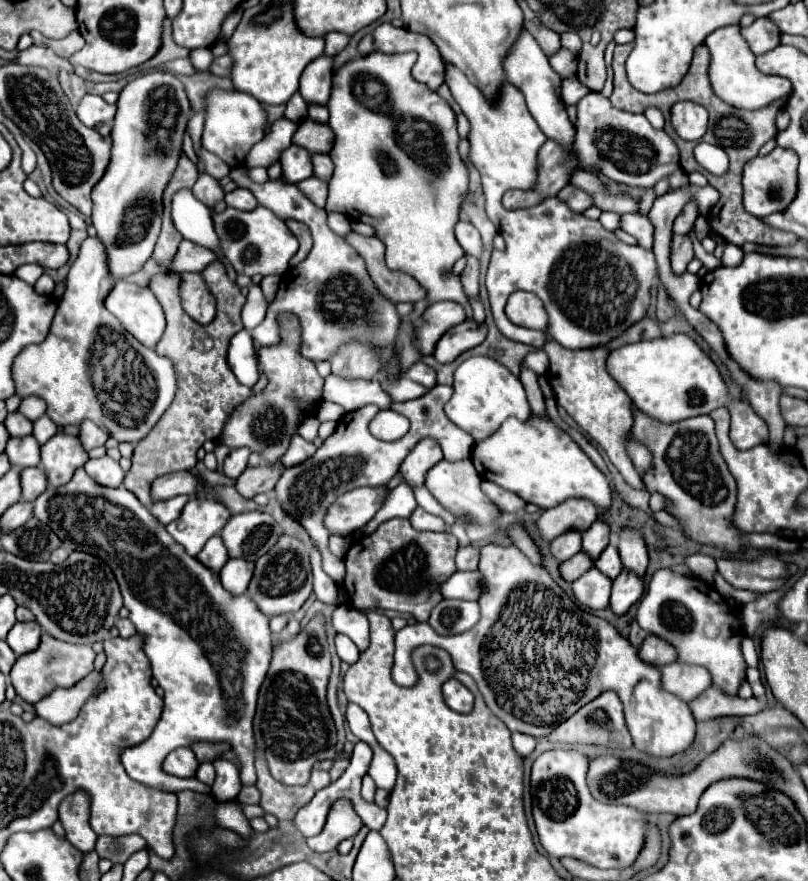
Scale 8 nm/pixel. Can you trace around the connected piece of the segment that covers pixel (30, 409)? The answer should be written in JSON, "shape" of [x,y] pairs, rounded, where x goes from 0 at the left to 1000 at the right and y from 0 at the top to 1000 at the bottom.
{"shape":[[[33,449],[33,452],[28,452],[28,456],[24,461],[24,468],[28,468],[33,474],[38,474],[38,479],[43,479],[51,470],[56,470],[56,465],[58,465],[58,459],[48,449]]]}

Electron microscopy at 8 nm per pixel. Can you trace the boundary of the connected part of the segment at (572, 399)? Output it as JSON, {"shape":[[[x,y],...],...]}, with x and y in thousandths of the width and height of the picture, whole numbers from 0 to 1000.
{"shape":[[[677,386],[672,393],[682,411],[677,420],[677,431],[687,445],[689,459],[694,459],[702,465],[702,470],[751,513],[754,522],[771,538],[776,549],[781,549],[783,554],[796,554],[793,538],[786,533],[786,529],[781,529],[774,509],[776,493],[781,490],[783,484],[781,452],[761,431],[756,431],[756,425],[751,422],[754,395],[739,393],[724,397],[702,397],[689,390],[692,388]]]}

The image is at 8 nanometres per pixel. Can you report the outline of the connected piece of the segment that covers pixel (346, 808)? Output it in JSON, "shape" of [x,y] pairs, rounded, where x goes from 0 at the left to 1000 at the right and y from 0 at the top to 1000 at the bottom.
{"shape":[[[429,906],[415,908],[407,919],[402,940],[397,942],[397,947],[380,951],[380,958],[390,967],[410,967],[417,965],[420,956],[425,956],[427,951],[437,951],[447,942],[447,938],[449,933],[437,919],[437,913]]]}

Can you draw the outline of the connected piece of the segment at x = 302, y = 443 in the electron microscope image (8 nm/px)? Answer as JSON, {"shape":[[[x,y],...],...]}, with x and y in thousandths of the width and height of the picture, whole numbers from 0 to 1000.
{"shape":[[[363,493],[360,506],[358,506],[355,513],[350,515],[348,524],[350,524],[355,531],[360,531],[360,529],[373,527],[373,524],[377,524],[380,520],[385,520],[385,518],[390,515],[390,511],[392,511],[392,509],[390,509],[387,502],[380,502],[380,499],[373,497],[370,493]]]}

